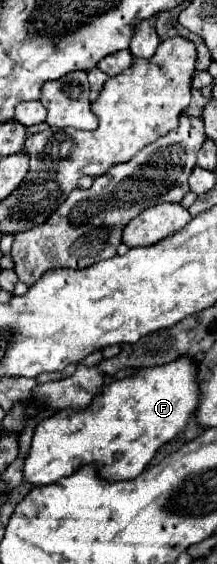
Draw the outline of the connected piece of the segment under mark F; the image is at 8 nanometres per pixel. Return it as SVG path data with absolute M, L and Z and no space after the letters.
M177 358L175 362L155 368L141 368L125 380L115 380L107 384L103 388L103 394L99 394L93 400L93 404L87 406L85 410L65 408L63 412L57 412L51 418L43 418L35 428L29 454L25 456L23 462L23 480L29 482L31 486L45 486L57 482L59 478L87 464L95 464L99 478L107 482L133 480L151 462L155 450L159 450L173 436L183 432L187 418L195 412L199 402L199 384L195 380L195 374L197 366L189 358Z

